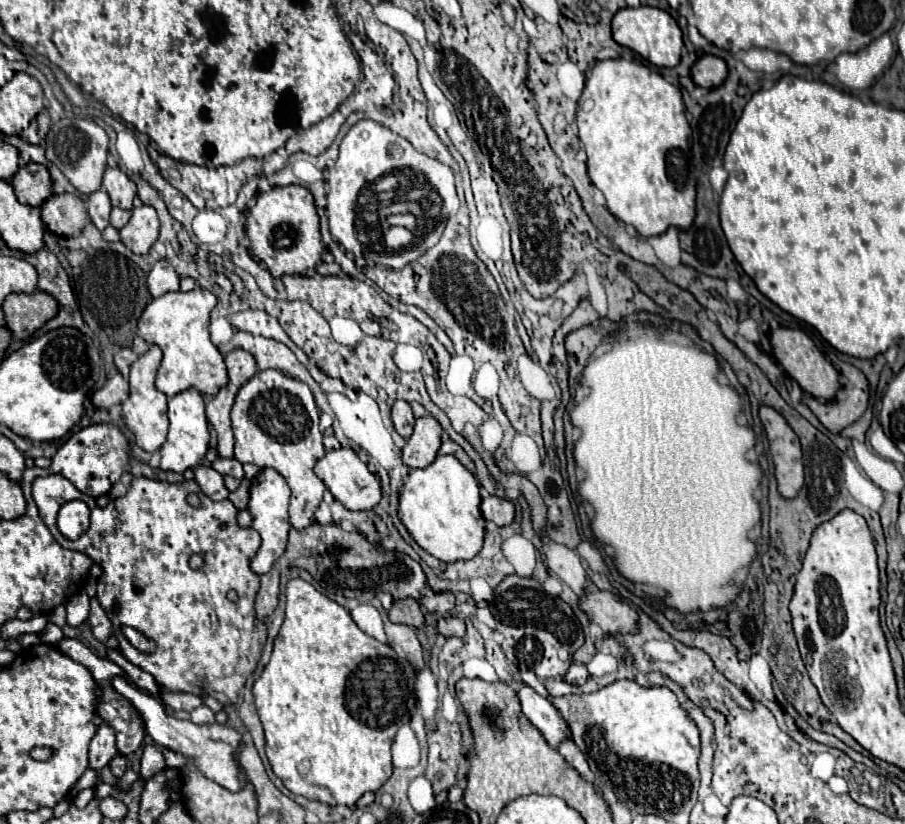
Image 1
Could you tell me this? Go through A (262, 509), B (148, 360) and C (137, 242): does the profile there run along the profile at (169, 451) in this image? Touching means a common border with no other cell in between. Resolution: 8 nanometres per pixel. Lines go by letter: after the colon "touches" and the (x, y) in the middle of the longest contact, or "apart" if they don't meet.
A: apart
B: touches (168, 426)
C: apart

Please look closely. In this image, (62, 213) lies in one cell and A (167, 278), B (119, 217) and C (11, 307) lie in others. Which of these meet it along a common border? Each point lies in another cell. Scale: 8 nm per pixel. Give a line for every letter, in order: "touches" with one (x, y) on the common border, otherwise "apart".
A: apart
B: apart
C: apart

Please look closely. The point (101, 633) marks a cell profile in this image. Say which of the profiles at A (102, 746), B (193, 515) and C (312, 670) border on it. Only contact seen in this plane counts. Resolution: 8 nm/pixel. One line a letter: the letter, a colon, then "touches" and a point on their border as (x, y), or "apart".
A: apart
B: touches (106, 613)
C: apart

